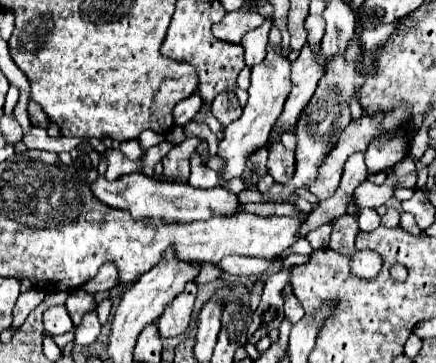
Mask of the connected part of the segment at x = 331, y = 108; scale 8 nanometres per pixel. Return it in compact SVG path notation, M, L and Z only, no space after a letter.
M357 25L357 35L355 35L355 45L351 45L351 49L347 49L347 53L343 57L335 57L335 61L327 61L327 73L321 77L315 97L311 97L311 105L307 105L307 109L303 111L303 117L299 119L299 125L295 129L295 135L299 139L297 145L297 161L299 161L299 169L295 171L295 177L291 179L291 185L287 185L287 189L283 189L281 185L273 185L269 193L265 193L265 201L287 201L287 197L291 195L291 191L295 187L303 187L303 181L311 181L311 177L315 177L315 169L319 167L319 161L323 161L323 153L327 153L327 149L331 149L331 145L335 145L335 137L339 137L339 133L351 123L351 113L347 107L347 101L351 95L355 95L359 91L359 87L363 85L363 77L357 73L357 61L361 57L359 53L359 25Z

